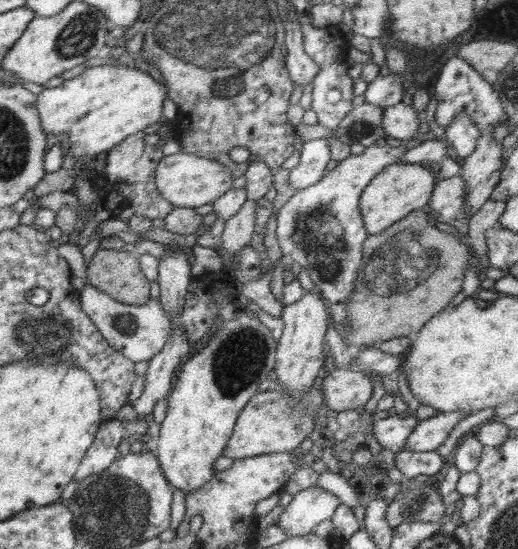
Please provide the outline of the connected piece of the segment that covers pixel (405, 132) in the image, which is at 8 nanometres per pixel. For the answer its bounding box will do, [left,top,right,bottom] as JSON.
[382,101,420,141]

